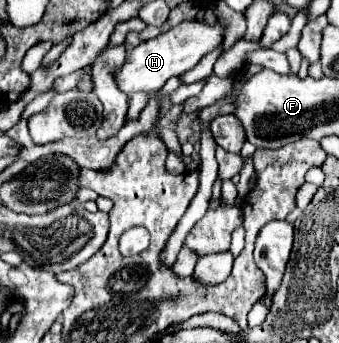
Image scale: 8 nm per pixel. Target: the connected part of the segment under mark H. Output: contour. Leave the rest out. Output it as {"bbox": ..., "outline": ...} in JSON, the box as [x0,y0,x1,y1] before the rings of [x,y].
{"bbox":[113,22,225,96],"outline":[[[183,22],[177,24],[175,28],[147,40],[141,42],[139,46],[131,48],[123,66],[113,70],[113,78],[119,86],[121,92],[125,92],[127,96],[135,94],[135,92],[147,92],[153,94],[157,90],[163,88],[163,84],[171,78],[171,76],[179,76],[187,70],[191,70],[207,52],[215,50],[219,46],[219,42],[225,36],[225,26],[223,22],[215,22],[215,24],[205,24],[205,22]]]}

